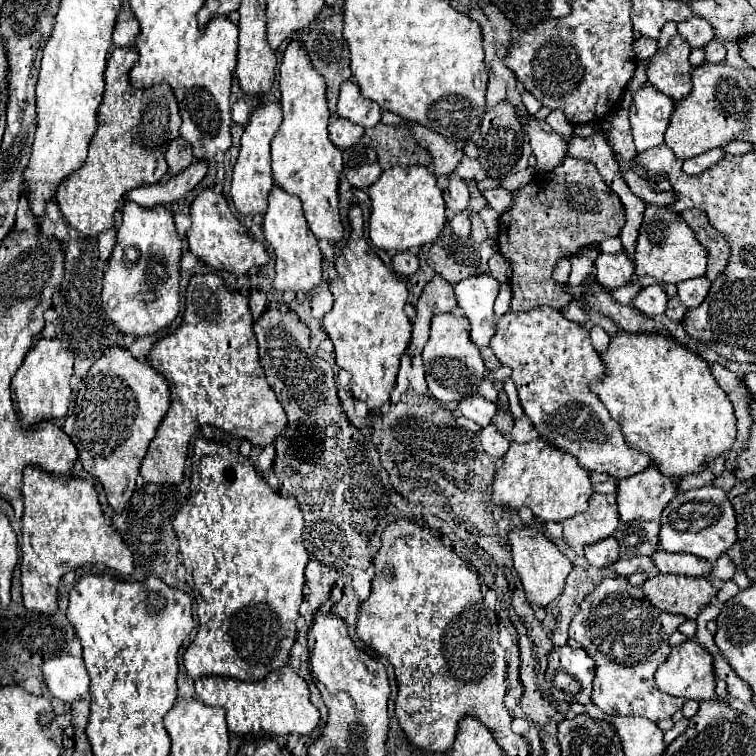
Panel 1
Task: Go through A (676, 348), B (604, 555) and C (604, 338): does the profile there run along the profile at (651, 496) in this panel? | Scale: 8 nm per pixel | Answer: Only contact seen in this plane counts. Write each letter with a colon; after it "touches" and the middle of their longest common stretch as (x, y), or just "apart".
A: touches (662, 473)
B: apart
C: apart

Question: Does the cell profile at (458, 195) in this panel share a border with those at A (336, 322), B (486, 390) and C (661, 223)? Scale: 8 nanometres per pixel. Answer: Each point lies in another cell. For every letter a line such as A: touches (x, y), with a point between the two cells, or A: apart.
A: apart
B: apart
C: apart

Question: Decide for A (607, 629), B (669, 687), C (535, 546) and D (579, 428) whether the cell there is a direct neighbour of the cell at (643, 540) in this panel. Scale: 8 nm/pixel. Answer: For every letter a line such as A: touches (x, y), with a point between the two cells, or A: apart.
A: apart
B: apart
C: apart
D: apart

